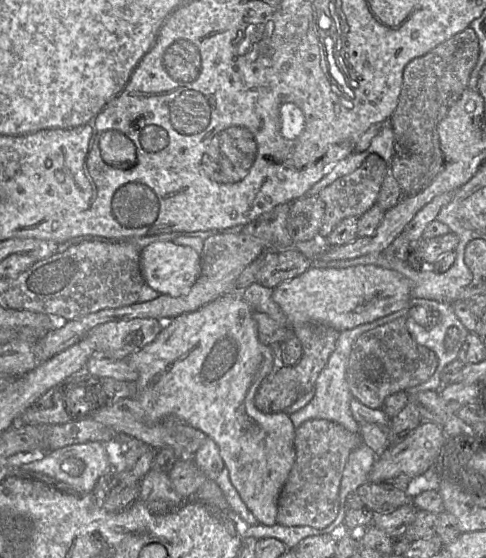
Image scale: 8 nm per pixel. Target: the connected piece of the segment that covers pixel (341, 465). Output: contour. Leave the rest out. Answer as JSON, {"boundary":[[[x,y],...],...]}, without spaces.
{"boundary":[[[311,419],[295,430],[295,462],[277,502],[278,524],[310,526],[322,529],[330,525],[339,512],[339,490],[349,455],[362,444],[360,432],[353,433],[338,423]]]}

